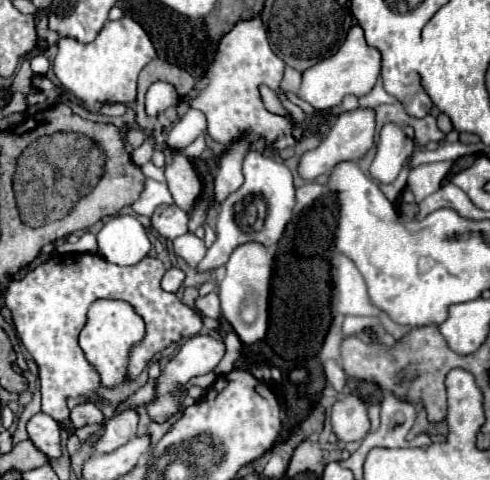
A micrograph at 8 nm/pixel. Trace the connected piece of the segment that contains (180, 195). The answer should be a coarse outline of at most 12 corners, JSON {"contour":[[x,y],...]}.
{"contour":[[174,152],[166,182],[174,204],[190,210],[200,178],[188,158]]}

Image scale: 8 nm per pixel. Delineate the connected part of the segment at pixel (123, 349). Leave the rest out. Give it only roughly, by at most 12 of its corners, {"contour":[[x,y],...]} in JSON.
{"contour":[[100,298],[78,336],[104,388],[126,382],[146,336],[124,300]]}

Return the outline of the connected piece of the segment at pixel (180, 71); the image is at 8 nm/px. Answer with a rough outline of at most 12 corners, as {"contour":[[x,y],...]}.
{"contour":[[154,58],[140,80],[172,82],[180,94],[194,86],[182,66]]}

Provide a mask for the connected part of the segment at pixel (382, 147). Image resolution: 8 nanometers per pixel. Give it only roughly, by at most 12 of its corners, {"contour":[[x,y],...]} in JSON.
{"contour":[[398,124],[380,130],[372,178],[394,182],[414,144]]}

